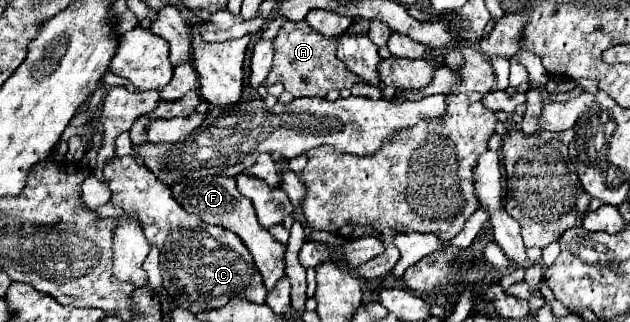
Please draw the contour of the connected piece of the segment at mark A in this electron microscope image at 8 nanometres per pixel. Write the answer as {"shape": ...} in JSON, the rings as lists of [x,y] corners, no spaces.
{"shape":[[[305,20],[285,22],[285,26],[275,36],[273,68],[263,84],[271,86],[279,82],[295,98],[313,98],[313,96],[325,98],[329,90],[343,90],[363,82],[359,76],[353,76],[341,60],[337,60],[335,46],[337,46],[337,38],[325,38],[325,36],[321,38],[317,32],[309,28],[309,24],[305,24]]]}

